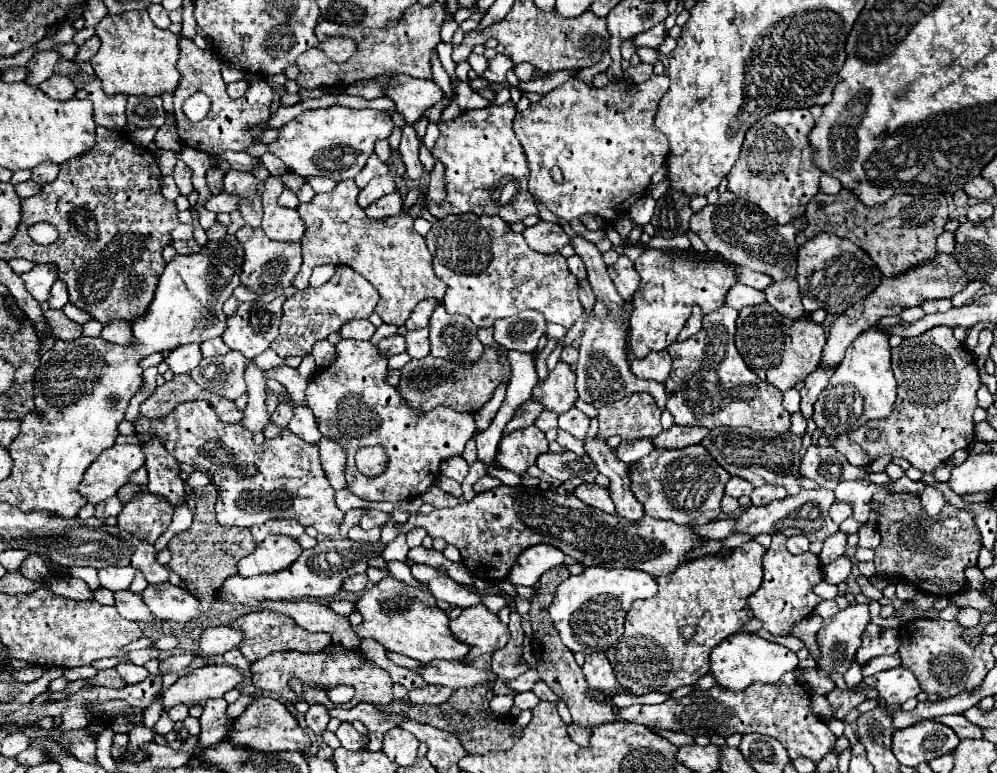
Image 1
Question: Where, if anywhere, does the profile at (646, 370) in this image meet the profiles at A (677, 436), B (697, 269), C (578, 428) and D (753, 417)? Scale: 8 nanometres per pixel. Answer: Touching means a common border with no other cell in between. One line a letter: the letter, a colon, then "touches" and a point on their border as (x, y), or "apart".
A: apart
B: touches (648, 354)
C: apart
D: touches (671, 364)

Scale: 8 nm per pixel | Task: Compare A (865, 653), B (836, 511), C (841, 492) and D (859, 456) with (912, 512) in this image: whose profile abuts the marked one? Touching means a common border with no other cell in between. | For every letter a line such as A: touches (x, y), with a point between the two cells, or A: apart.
A: apart
B: apart
C: touches (873, 497)
D: apart

